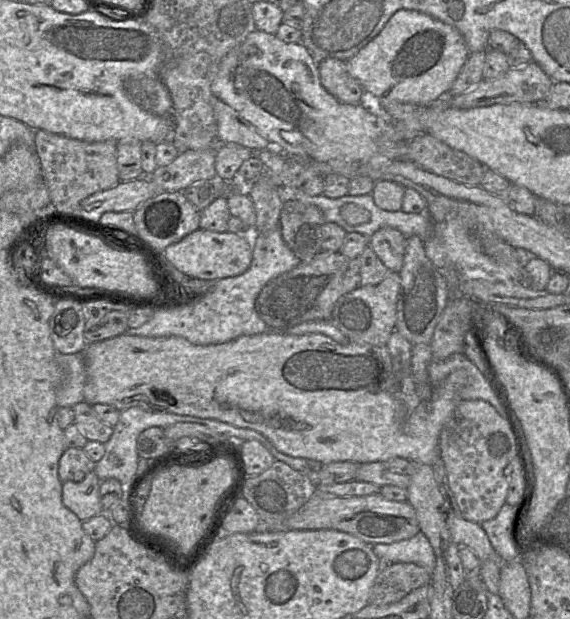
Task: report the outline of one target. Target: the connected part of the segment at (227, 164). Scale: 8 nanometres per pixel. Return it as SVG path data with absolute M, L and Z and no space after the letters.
M219 144L216 148L215 170L218 180L235 180L242 163L254 153L239 144Z

